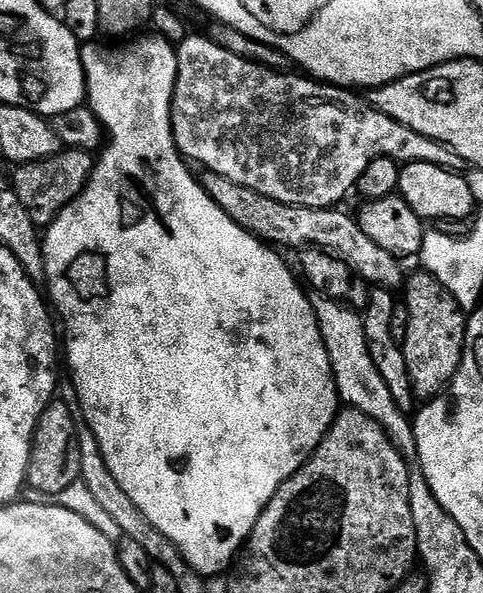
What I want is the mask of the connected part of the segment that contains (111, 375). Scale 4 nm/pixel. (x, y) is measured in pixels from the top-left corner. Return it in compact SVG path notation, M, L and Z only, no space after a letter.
M137 36L132 40L126 41L129 42L126 46L100 46L100 41L97 40L82 45L81 63L85 69L87 104L93 109L101 125L104 126L107 141L100 151L99 157L96 159L93 167L93 175L89 177L89 182L86 184L84 192L70 206L63 208L63 212L59 212L57 219L44 231L44 285L46 287L49 286L47 298L51 303L52 309L55 311L56 317L59 319L60 329L63 331L63 358L64 361L65 358L69 361L70 375L68 374L68 377L71 379L75 392L79 396L82 416L85 418L91 432L95 434L96 440L98 440L99 448L103 452L103 460L107 460L107 468L111 468L111 476L115 476L115 481L123 487L123 492L127 492L127 497L141 509L143 516L147 516L147 520L151 520L151 524L155 524L155 528L159 528L159 532L163 532L163 536L167 536L167 540L171 540L175 544L175 548L179 548L179 552L187 560L187 564L191 564L191 568L195 573L202 576L210 576L209 574L221 574L225 569L226 573L230 569L231 563L238 557L239 551L244 547L245 542L249 539L249 534L255 528L259 516L267 508L267 504L275 496L277 489L291 475L299 472L302 464L316 452L319 444L333 426L333 422L342 409L343 403L339 395L337 395L337 381L333 375L331 360L327 356L327 348L323 344L323 336L319 332L319 324L313 311L313 298L310 295L305 295L306 287L299 281L296 273L293 275L289 271L288 264L276 254L276 252L278 253L276 249L270 248L262 239L250 234L248 230L244 230L239 223L231 220L231 216L227 216L227 212L223 212L223 208L219 208L219 204L215 204L215 200L211 200L211 196L205 191L205 187L201 185L195 174L193 178L192 172L188 170L190 167L187 165L186 159L182 158L181 153L177 150L175 136L173 135L173 125L171 124L173 89L175 88L175 80L177 79L177 51L174 43L160 36L152 36L153 38L141 37L145 36Z

